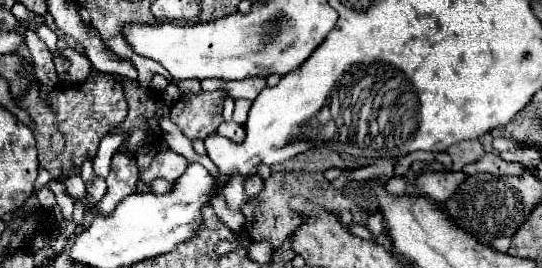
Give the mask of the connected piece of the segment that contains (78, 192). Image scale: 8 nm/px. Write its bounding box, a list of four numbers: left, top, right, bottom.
[65,177,85,199]

